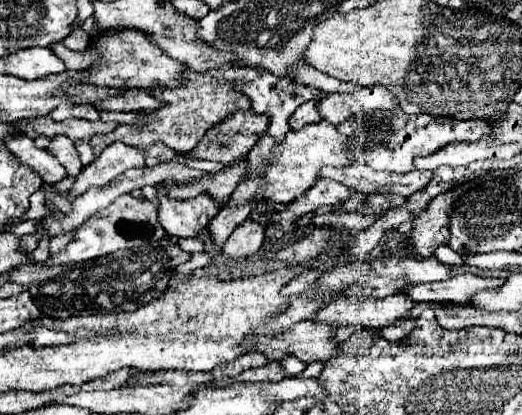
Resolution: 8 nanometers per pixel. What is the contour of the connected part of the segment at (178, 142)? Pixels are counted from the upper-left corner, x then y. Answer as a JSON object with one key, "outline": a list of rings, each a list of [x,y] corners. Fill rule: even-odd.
{"outline":[[[193,70],[185,72],[185,80],[187,80],[187,86],[177,88],[177,90],[167,90],[167,102],[171,102],[169,106],[163,106],[161,110],[155,110],[155,112],[139,112],[139,118],[133,126],[121,124],[117,130],[93,138],[93,142],[89,142],[89,144],[93,146],[95,156],[99,156],[103,152],[103,148],[115,140],[121,140],[125,144],[139,146],[139,148],[147,148],[155,142],[163,142],[173,150],[189,154],[207,130],[215,128],[219,122],[223,122],[227,116],[235,114],[237,110],[251,108],[249,96],[245,96],[243,92],[239,92],[235,88],[235,80],[213,84],[207,76],[197,74]],[[143,114],[149,114],[149,120],[143,120]]]}

